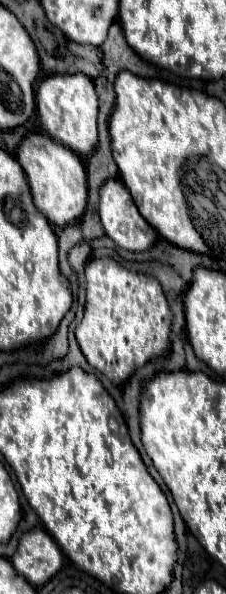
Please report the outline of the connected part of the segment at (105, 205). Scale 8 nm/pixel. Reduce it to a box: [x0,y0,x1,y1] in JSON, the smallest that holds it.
[99,179,157,251]

